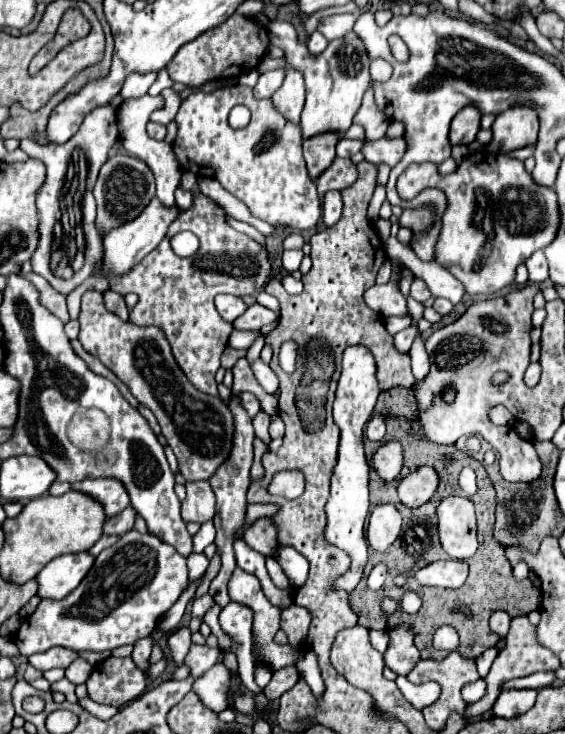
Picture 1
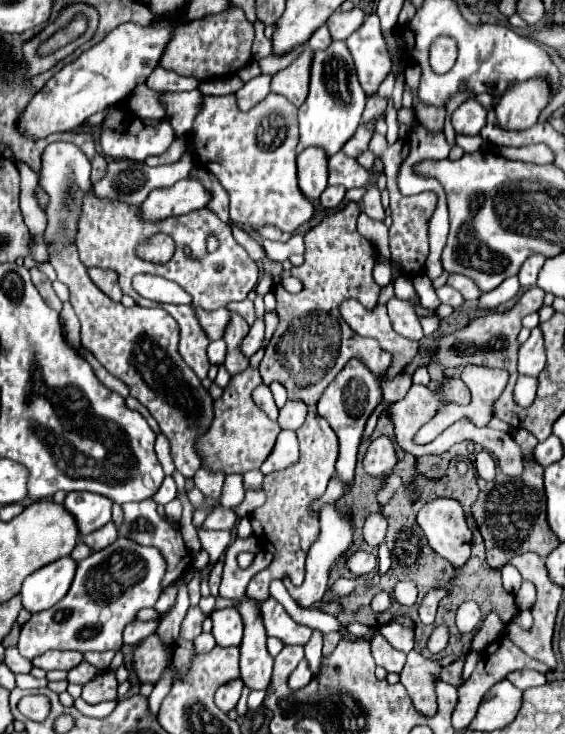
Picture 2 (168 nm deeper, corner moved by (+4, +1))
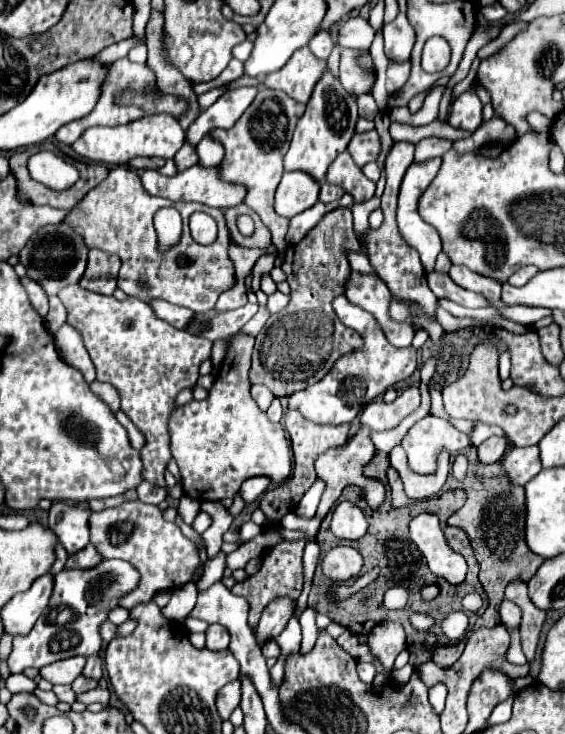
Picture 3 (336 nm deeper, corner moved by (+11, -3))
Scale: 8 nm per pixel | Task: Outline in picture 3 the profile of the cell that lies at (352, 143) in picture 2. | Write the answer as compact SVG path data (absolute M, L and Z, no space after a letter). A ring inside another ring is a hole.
M367 130L361 134L355 134L347 146L351 158L357 166L363 166L367 162L373 162L381 150L381 142L375 130Z

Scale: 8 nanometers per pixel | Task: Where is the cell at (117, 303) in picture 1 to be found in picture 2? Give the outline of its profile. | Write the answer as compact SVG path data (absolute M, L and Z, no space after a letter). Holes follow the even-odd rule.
M92 266L92 270L88 270L88 274L90 274L90 280L92 280L106 296L110 296L112 300L120 302L122 290L120 290L120 286L118 286L118 282L116 282L116 274L112 274L112 270L100 270L100 268L94 268L94 266Z

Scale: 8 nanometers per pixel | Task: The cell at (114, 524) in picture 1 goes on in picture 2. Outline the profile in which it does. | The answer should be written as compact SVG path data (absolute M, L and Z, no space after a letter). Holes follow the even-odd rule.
M108 522L104 528L88 534L82 538L82 542L86 546L92 548L92 552L98 552L98 550L104 550L104 546L110 546L114 540L118 538L118 530L114 526L114 522Z

